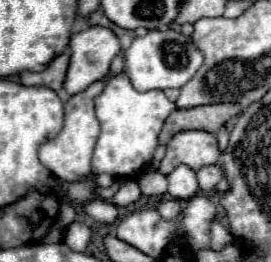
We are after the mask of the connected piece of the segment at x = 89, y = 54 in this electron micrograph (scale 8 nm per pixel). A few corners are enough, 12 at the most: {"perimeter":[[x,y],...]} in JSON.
{"perimeter":[[104,26],[72,34],[64,90],[100,80],[122,52]]}

